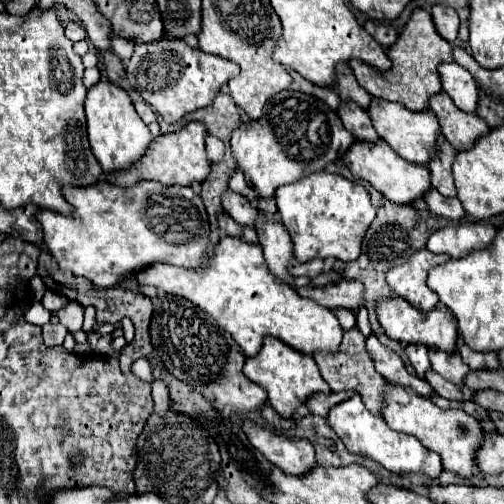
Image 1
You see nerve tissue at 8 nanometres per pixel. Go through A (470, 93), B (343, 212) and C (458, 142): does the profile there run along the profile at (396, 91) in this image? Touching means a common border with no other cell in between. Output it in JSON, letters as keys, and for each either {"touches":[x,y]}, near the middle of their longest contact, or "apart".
{"A":{"touches":[438,72]},"B":"apart","C":{"touches":[431,96]}}

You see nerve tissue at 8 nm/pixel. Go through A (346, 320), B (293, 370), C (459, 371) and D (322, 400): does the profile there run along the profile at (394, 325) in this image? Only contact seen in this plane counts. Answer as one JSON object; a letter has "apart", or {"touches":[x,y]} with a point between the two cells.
{"A":"apart","B":"apart","C":{"touches":[442,349]},"D":"apart"}

